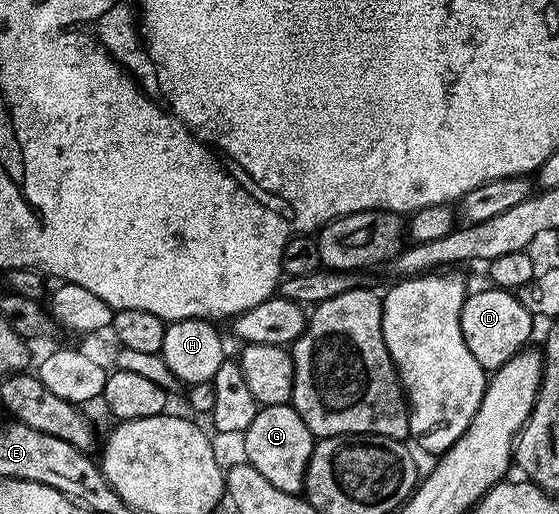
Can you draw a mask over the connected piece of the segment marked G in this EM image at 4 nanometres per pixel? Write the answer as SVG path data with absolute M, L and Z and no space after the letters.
M280 403L258 409L255 421L251 421L251 425L247 425L243 432L244 439L244 458L252 467L259 469L259 473L263 473L263 477L267 477L267 481L271 481L275 489L292 495L304 492L305 474L311 461L315 436L311 429L307 429L303 417L299 417L292 405Z

